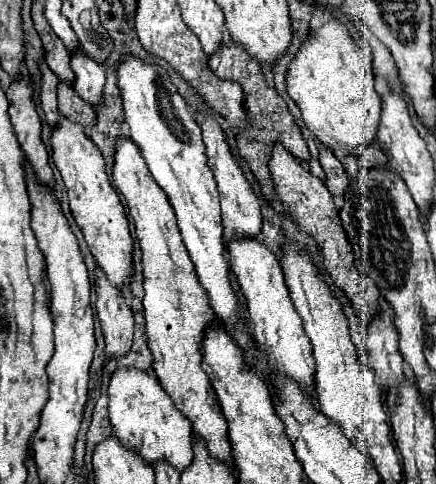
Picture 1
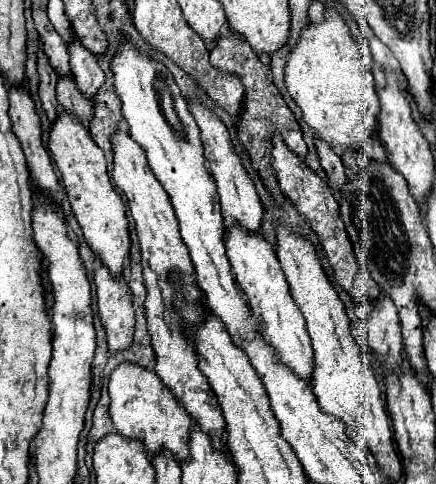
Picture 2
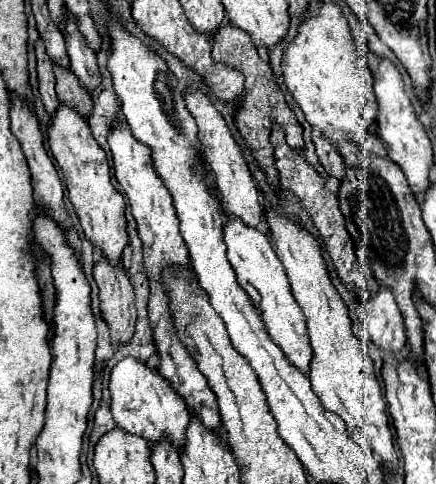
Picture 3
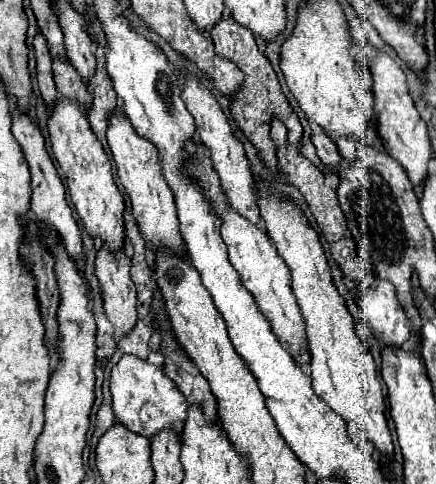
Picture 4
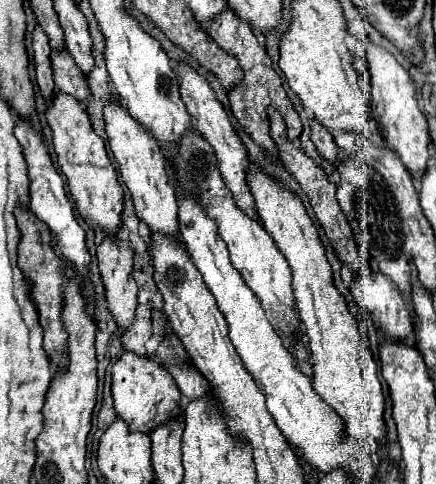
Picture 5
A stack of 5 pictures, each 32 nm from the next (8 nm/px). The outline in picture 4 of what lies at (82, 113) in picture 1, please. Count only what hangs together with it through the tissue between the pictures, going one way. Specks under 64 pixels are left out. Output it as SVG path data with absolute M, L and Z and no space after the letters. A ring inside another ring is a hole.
M52 58L52 70L54 70L54 82L56 82L58 94L68 96L78 104L90 106L92 94L88 90L88 84L84 84L82 76L78 76L76 68L72 68L72 62L68 58L64 60Z

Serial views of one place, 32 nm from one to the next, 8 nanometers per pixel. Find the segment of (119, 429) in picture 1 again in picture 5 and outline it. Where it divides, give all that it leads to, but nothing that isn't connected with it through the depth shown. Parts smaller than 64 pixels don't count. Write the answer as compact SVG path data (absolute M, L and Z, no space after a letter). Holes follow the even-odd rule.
M124 352L112 366L112 396L118 416L126 420L130 430L140 430L140 432L154 430L170 416L182 414L184 408L184 398L174 378L152 358L138 356L134 352Z

